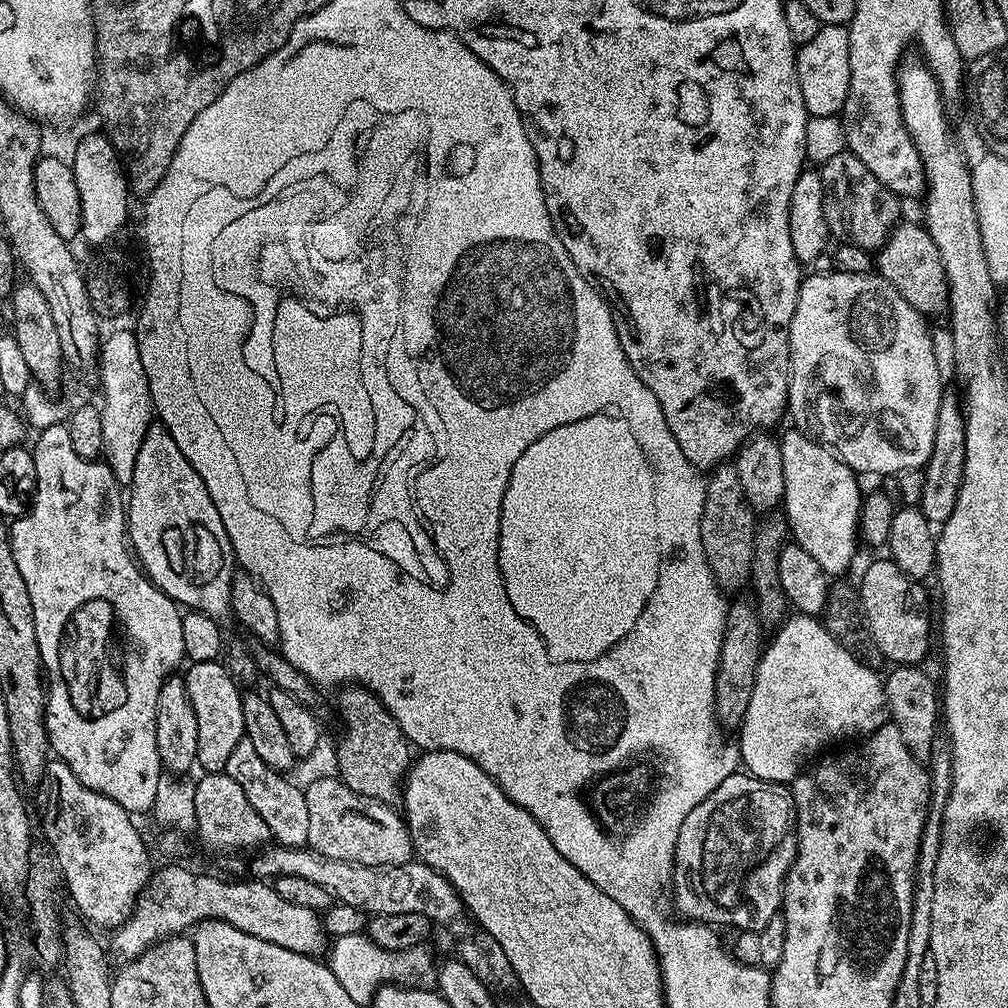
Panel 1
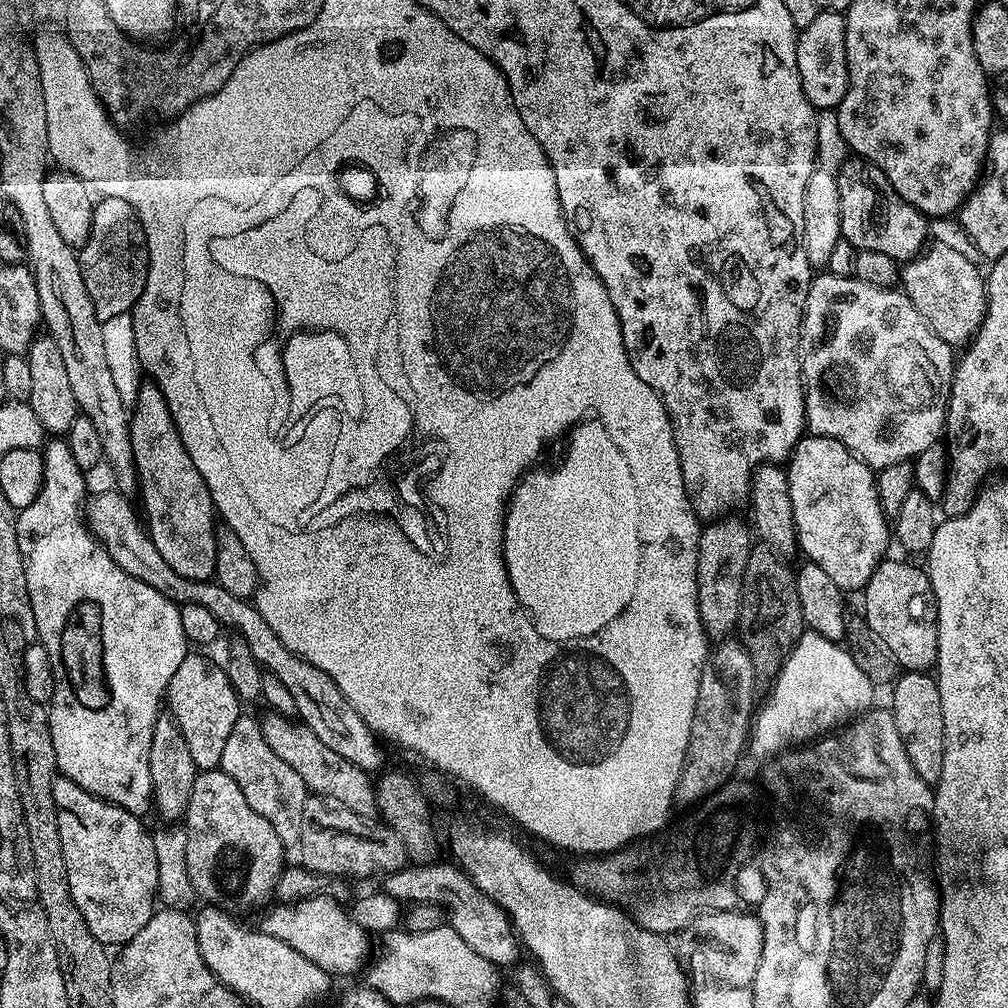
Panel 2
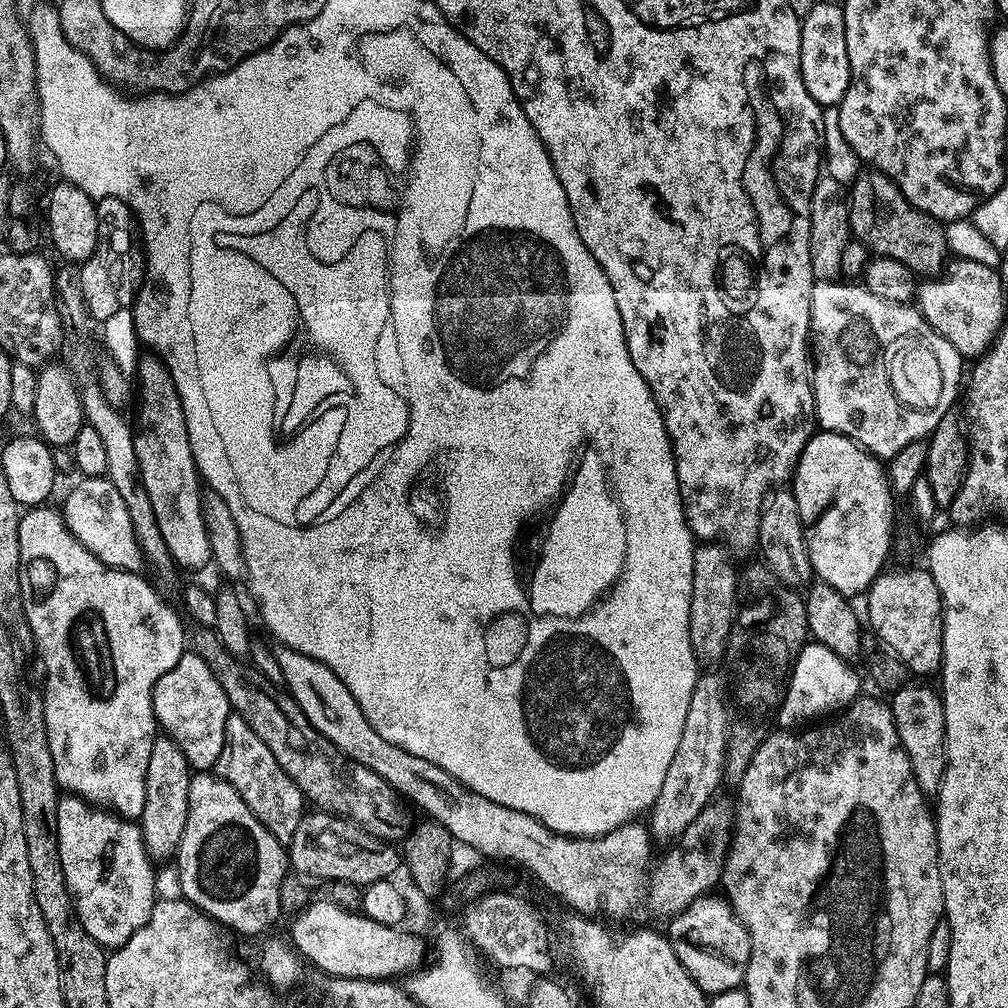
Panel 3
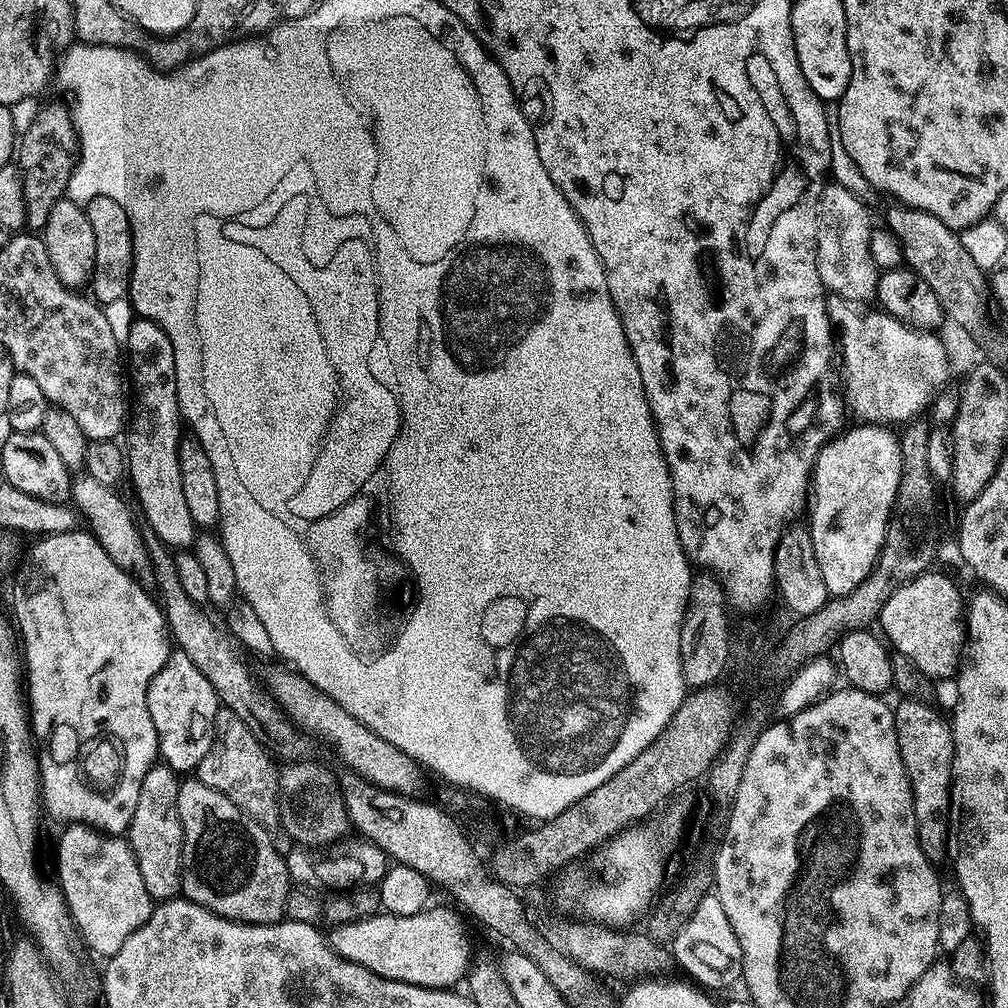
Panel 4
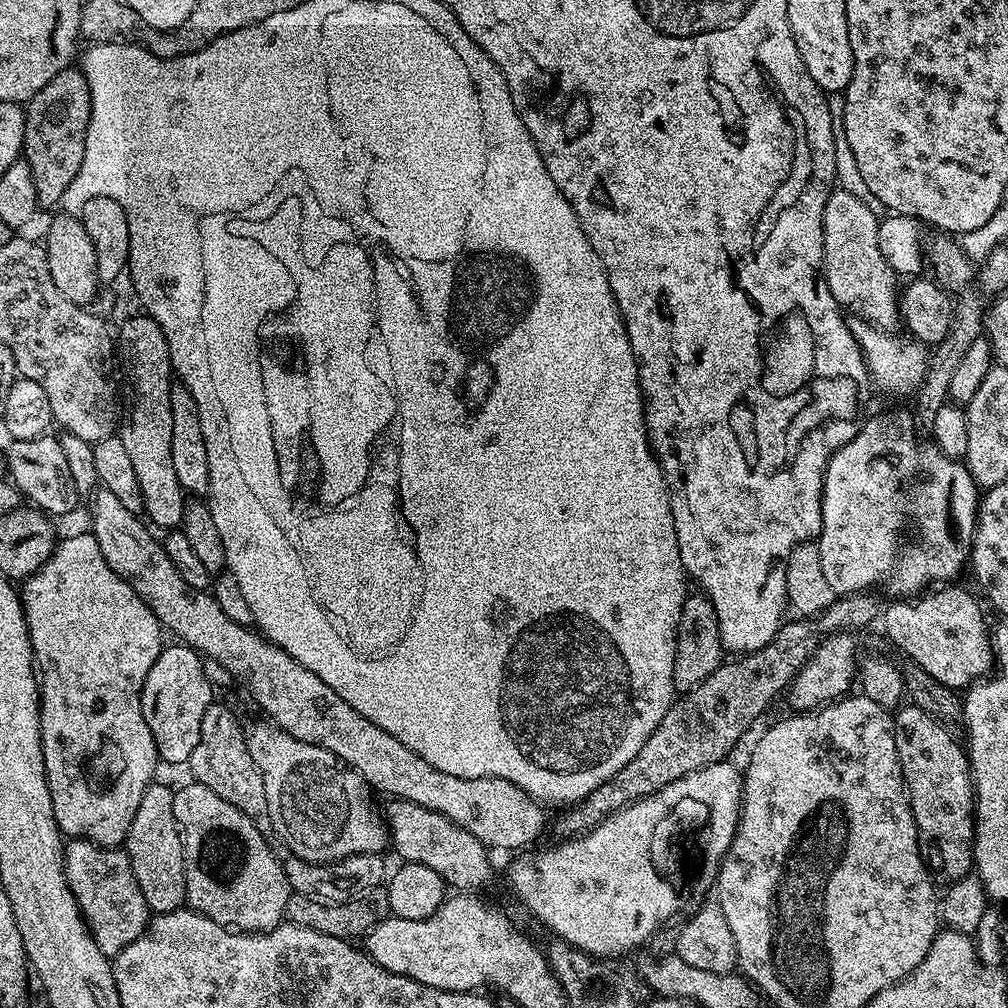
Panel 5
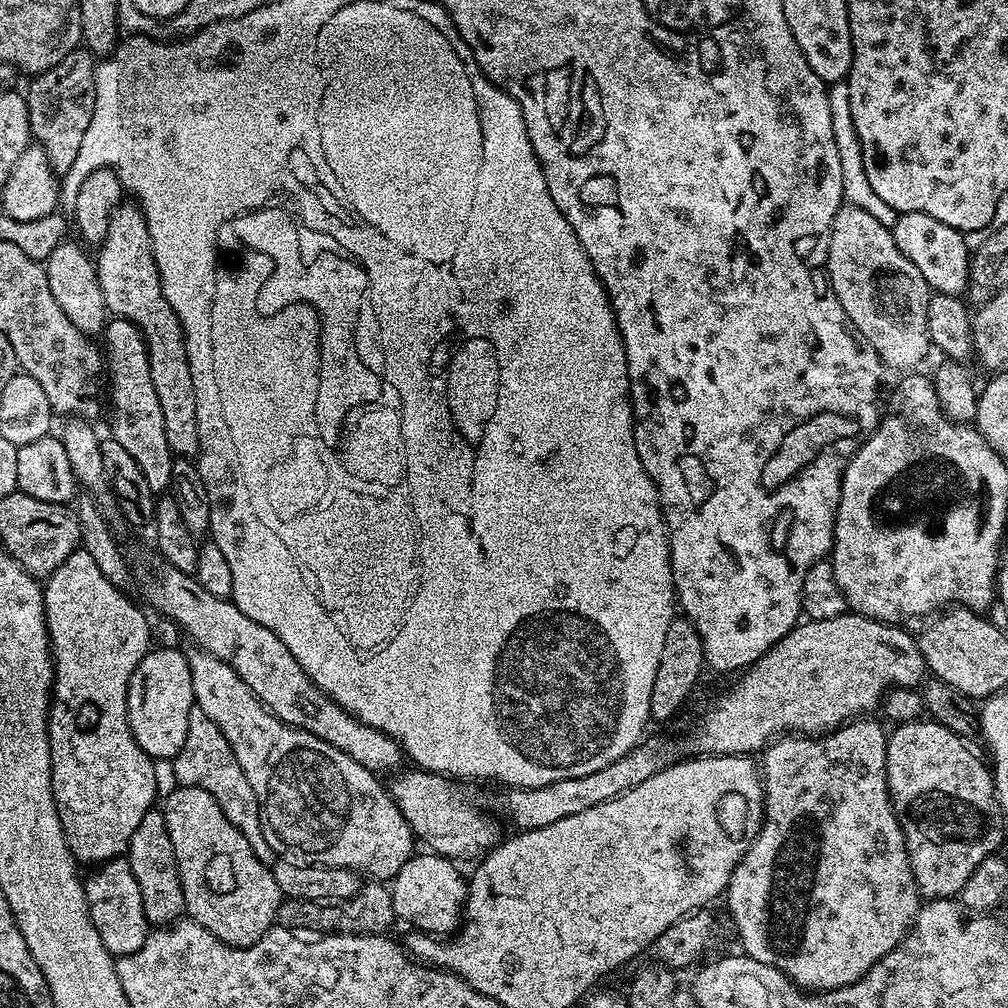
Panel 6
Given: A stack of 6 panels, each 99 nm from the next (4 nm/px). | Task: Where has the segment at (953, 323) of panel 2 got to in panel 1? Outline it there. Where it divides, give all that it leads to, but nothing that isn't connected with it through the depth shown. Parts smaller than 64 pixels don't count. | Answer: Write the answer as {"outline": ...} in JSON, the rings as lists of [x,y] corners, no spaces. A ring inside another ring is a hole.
{"outline":[[[897,223],[888,235],[888,241],[875,253],[874,268],[921,316],[943,317],[948,312],[948,279],[942,266],[942,254],[938,254],[938,246],[934,246],[934,238],[930,238],[923,223]]]}

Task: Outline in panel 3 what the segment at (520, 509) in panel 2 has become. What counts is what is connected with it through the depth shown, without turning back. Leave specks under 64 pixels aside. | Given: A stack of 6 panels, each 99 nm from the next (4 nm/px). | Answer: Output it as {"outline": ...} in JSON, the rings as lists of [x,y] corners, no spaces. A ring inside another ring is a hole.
{"outline":[[[592,456],[582,460],[575,465],[574,479],[567,491],[563,493],[562,499],[555,509],[555,512],[557,511],[556,517],[553,518],[552,525],[548,528],[544,549],[541,547],[538,552],[534,582],[530,582],[532,608],[537,614],[550,616],[585,615],[593,607],[591,604],[607,587],[609,589],[619,579],[620,573],[623,573],[624,570],[624,562],[628,554],[624,513],[617,497],[615,495],[612,497],[608,493],[608,484],[604,481],[603,466]]]}

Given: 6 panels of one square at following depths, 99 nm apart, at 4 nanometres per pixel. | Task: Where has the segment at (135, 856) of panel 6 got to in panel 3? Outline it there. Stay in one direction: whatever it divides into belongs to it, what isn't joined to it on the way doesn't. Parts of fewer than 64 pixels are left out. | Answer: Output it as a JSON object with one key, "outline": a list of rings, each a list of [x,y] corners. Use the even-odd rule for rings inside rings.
{"outline":[[[157,735],[150,746],[150,766],[146,766],[146,802],[138,817],[140,833],[148,856],[154,862],[171,861],[182,842],[182,830],[186,830],[188,791],[194,772],[188,767],[186,754],[166,735]]]}

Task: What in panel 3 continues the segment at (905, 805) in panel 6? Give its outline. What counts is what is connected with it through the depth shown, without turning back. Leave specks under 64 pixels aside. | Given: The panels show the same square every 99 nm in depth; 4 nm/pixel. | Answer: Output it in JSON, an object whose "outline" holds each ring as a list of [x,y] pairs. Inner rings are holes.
{"outline":[[[909,682],[891,693],[890,707],[898,738],[906,750],[906,758],[910,758],[910,770],[914,770],[918,786],[926,794],[939,793],[946,766],[946,714],[941,693],[937,689],[935,692],[932,688]]]}

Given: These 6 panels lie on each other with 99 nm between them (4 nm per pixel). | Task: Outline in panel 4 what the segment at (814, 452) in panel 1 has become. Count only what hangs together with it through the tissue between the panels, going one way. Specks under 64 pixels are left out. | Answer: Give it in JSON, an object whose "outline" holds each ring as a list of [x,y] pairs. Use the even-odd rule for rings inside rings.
{"outline":[[[860,424],[855,427],[849,432],[841,431],[826,446],[822,446],[812,468],[810,481],[810,511],[807,513],[809,516],[806,527],[812,534],[814,558],[818,558],[822,582],[826,582],[829,597],[850,594],[850,590],[861,584],[876,565],[880,547],[884,544],[884,535],[888,533],[888,519],[902,474],[902,454],[897,433],[874,424]]]}

